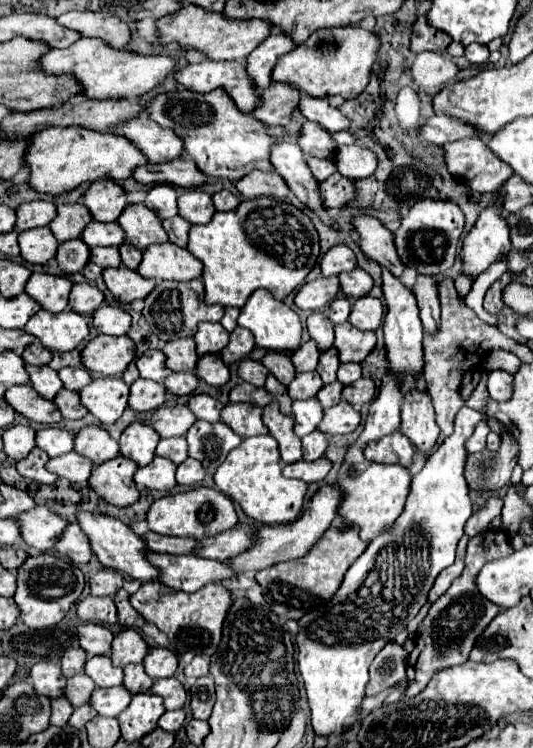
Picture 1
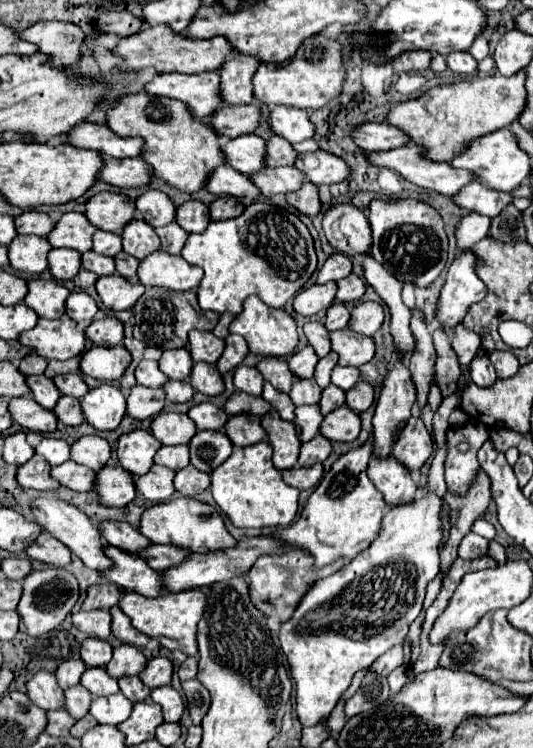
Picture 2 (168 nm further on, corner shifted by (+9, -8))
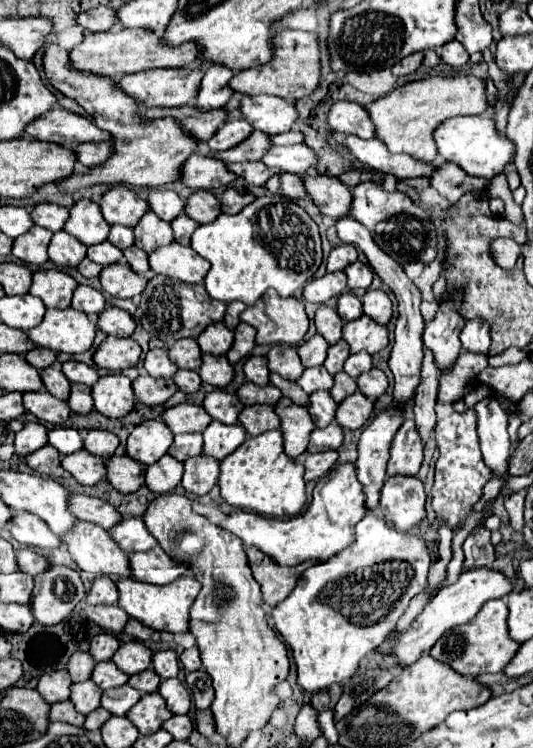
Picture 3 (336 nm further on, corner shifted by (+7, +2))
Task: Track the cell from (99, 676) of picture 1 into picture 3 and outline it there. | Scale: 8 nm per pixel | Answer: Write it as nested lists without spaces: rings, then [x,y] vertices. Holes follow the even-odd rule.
[[[98,662],[94,672],[92,672],[92,680],[102,688],[102,690],[108,690],[108,688],[116,688],[116,686],[122,686],[128,682],[128,674],[124,674],[114,662]]]

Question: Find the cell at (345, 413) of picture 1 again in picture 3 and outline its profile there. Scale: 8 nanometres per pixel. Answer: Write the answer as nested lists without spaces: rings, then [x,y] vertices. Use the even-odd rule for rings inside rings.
[[[354,392],[352,396],[348,396],[340,406],[338,406],[338,412],[336,412],[336,422],[342,426],[342,428],[348,428],[348,430],[358,430],[362,428],[370,416],[374,412],[374,402],[368,400],[366,396],[362,396],[362,392]]]

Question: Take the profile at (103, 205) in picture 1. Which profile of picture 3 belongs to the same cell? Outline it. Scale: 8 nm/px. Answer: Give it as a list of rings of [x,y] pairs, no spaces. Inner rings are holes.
[[[112,186],[100,202],[102,214],[108,224],[136,226],[138,220],[146,214],[148,204],[136,192],[126,186]]]

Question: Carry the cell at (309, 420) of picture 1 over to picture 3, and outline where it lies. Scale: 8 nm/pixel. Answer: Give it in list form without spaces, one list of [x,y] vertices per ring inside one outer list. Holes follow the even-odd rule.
[[[318,390],[314,394],[310,394],[310,414],[316,422],[318,428],[326,428],[328,424],[334,422],[334,416],[336,416],[336,410],[338,410],[338,404],[334,402],[334,398],[330,396],[328,390]]]

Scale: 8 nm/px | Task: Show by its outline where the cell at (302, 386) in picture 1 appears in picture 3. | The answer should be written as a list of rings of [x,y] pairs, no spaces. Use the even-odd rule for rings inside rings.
[[[318,366],[318,368],[306,368],[296,382],[306,394],[312,394],[316,390],[330,390],[334,384],[334,376],[328,374],[324,366]]]

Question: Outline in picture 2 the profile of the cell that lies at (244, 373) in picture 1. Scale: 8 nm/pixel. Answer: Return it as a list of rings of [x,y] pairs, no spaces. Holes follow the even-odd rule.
[[[238,366],[234,372],[234,386],[242,392],[248,392],[252,396],[260,396],[262,394],[262,374],[256,368],[250,366]]]

